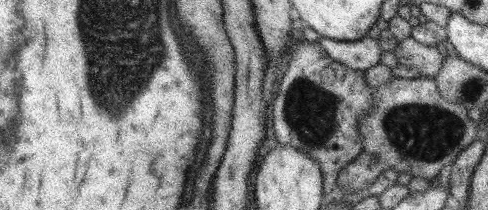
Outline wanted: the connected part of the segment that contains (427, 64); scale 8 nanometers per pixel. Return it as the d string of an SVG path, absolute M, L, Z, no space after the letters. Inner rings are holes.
M410 37L397 41L397 43L398 45L391 53L399 67L413 68L426 78L433 79L437 76L443 62L438 48L419 44Z

